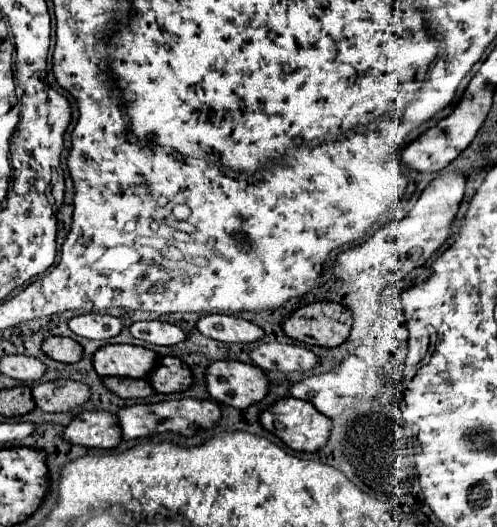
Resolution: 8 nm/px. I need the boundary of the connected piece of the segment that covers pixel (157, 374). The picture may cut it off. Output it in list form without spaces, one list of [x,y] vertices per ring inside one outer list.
[[[162,356],[154,370],[148,374],[150,386],[160,392],[160,394],[172,394],[172,392],[182,392],[184,386],[188,388],[192,384],[192,374],[190,368],[180,362],[174,356]]]

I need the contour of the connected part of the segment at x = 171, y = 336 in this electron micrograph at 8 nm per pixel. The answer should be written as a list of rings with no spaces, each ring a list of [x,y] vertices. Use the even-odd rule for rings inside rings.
[[[134,322],[130,326],[130,332],[138,340],[160,346],[174,346],[184,340],[184,332],[168,322]]]

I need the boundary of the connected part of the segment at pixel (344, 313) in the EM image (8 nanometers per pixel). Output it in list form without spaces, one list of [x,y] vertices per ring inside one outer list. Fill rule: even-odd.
[[[312,302],[294,310],[282,322],[286,336],[306,346],[340,346],[350,334],[352,314],[336,302]]]

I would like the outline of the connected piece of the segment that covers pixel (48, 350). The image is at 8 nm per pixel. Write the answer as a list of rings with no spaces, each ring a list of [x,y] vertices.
[[[46,338],[42,342],[42,352],[56,360],[56,362],[78,362],[82,358],[82,346],[78,342],[74,342],[72,338]]]

